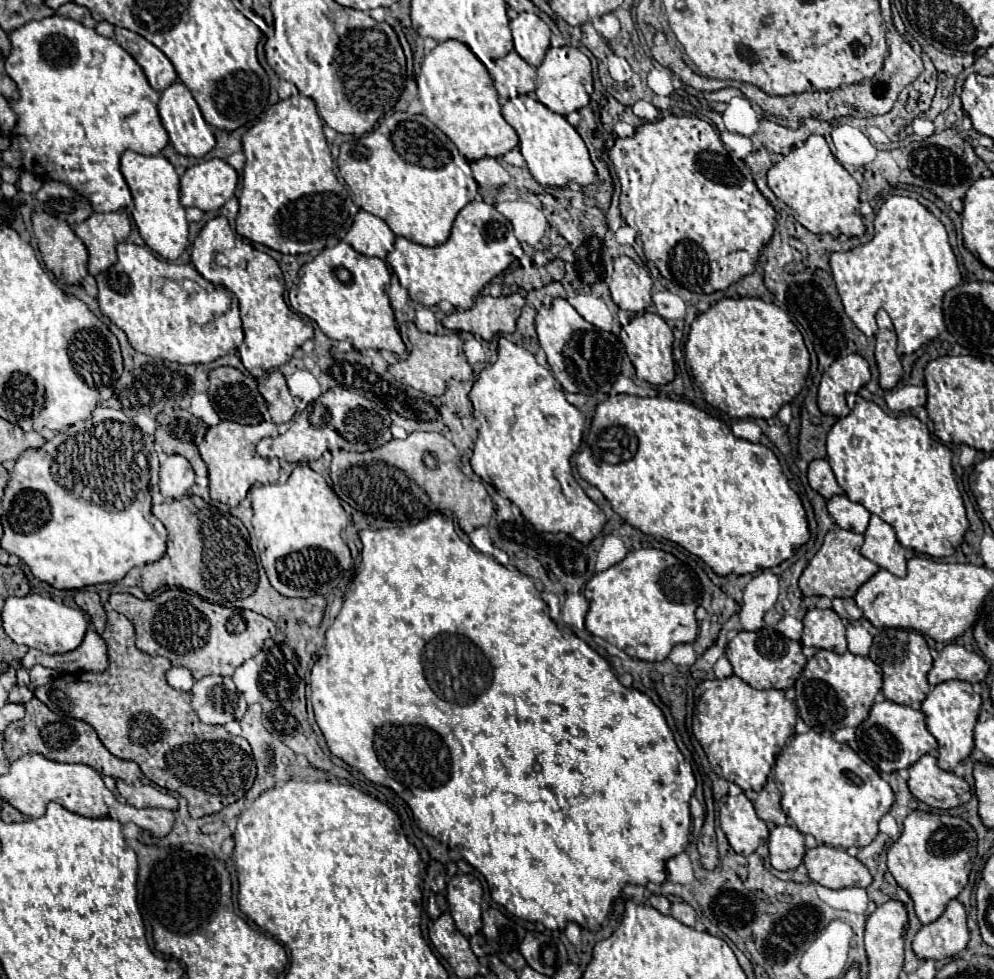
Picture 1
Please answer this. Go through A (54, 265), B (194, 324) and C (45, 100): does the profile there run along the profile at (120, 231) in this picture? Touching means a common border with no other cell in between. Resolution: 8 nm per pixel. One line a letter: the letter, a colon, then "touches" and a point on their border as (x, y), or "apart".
A: touches (85, 248)
B: touches (112, 264)
C: touches (110, 211)

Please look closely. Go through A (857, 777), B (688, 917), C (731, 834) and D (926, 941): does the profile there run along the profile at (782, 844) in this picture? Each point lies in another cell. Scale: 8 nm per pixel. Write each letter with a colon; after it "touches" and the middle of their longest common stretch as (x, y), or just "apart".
A: touches (796, 828)
B: apart
C: touches (768, 835)
D: apart

